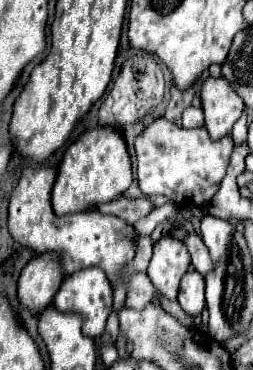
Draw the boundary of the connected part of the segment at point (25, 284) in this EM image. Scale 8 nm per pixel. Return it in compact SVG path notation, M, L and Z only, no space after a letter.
M54 253L34 257L20 273L18 299L34 315L48 307L64 279L58 257Z

